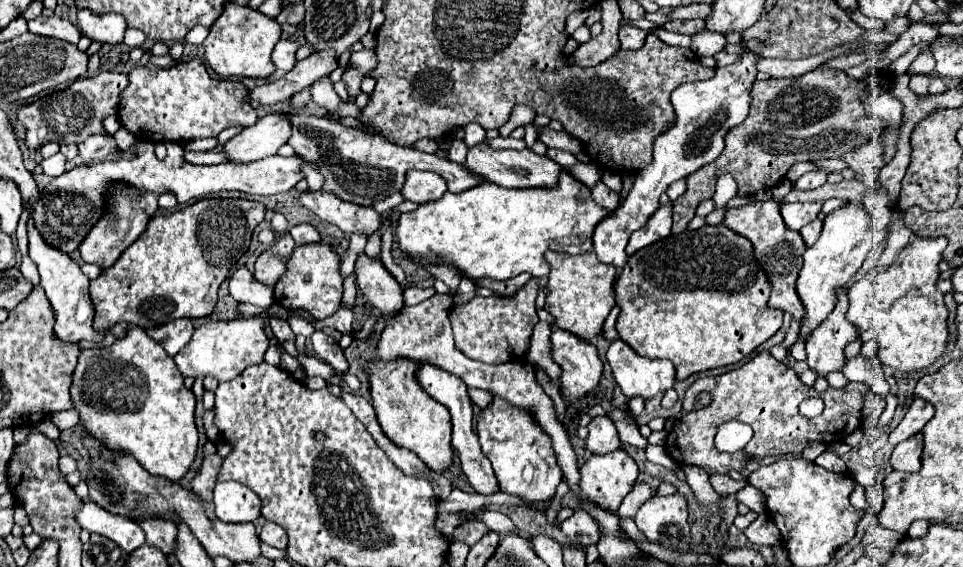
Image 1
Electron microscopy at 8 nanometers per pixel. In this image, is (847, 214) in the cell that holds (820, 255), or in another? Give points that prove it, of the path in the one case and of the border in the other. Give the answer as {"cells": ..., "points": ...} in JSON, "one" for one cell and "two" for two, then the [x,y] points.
{"cells":"one","points":[[839,235]]}

